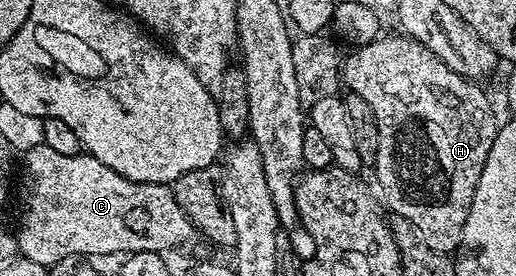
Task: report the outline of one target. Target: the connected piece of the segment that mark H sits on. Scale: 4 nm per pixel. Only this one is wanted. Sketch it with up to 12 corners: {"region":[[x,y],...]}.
{"region":[[402,33],[340,79],[385,206],[449,256],[498,136],[477,82]]}

